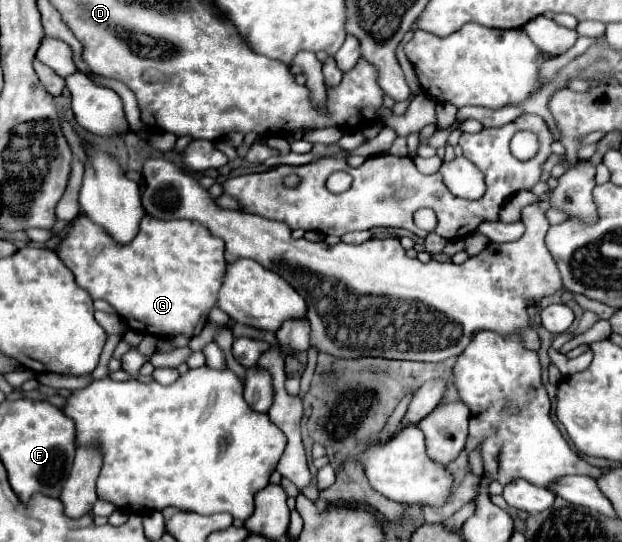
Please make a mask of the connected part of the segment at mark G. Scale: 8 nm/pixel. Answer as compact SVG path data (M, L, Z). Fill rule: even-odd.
M149 215L143 217L137 237L127 245L117 245L99 225L89 217L75 219L65 241L57 249L63 263L75 273L75 281L83 287L91 299L105 299L117 309L129 329L153 337L193 337L199 319L209 317L209 311L217 305L217 293L227 269L223 259L223 241L213 237L201 223L195 221L159 221Z

